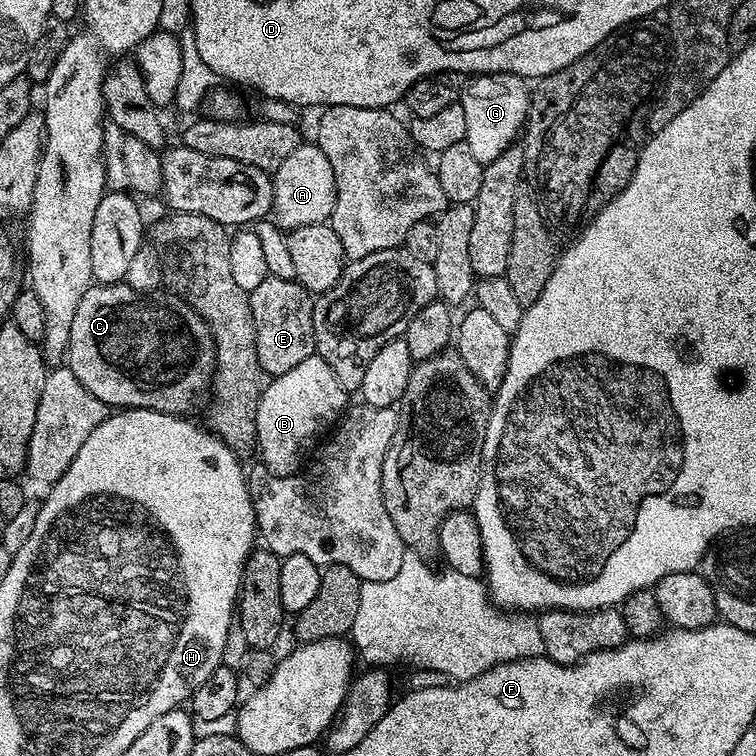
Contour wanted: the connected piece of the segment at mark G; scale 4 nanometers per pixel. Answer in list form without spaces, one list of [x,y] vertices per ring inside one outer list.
[[[512,72],[476,74],[463,85],[459,104],[466,110],[466,140],[478,162],[494,162],[508,148],[517,143],[528,119],[530,88],[525,77]]]

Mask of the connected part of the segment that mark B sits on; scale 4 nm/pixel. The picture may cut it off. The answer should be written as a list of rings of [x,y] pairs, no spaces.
[[[315,354],[306,358],[306,362],[298,362],[298,366],[294,366],[294,370],[286,370],[286,374],[271,377],[263,385],[258,402],[256,442],[258,453],[260,452],[259,459],[275,476],[295,476],[297,472],[301,471],[303,464],[300,463],[303,462],[304,455],[316,443],[318,443],[317,445],[321,443],[320,435],[324,431],[327,433],[341,419],[342,413],[349,403],[347,400],[350,400],[349,393],[345,392],[344,387],[338,382],[338,378],[334,378],[334,370],[330,370],[328,363]]]

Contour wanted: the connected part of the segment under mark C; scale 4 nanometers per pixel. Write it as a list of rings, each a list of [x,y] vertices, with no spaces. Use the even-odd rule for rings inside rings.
[[[126,282],[119,284],[93,283],[92,287],[82,294],[82,302],[78,302],[78,311],[74,314],[74,326],[70,326],[70,342],[66,353],[66,366],[86,386],[89,396],[98,398],[103,404],[112,410],[123,410],[126,408],[145,408],[155,412],[165,412],[171,416],[188,414],[188,411],[196,404],[196,392],[209,387],[212,373],[216,371],[216,339],[212,336],[210,326],[195,310],[185,302],[181,296],[173,294],[168,290],[160,290],[155,294],[139,292],[130,287]]]

